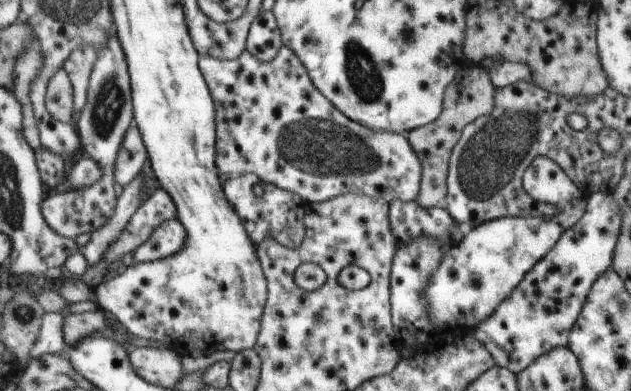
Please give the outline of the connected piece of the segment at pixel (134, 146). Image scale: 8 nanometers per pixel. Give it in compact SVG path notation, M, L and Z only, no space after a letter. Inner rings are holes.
M133 124L124 145L121 146L119 157L116 161L115 180L121 187L131 185L132 181L139 176L142 170L146 170L145 161L148 153L145 149L140 130Z

